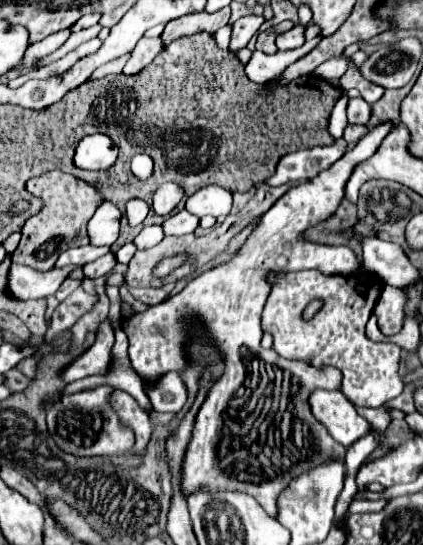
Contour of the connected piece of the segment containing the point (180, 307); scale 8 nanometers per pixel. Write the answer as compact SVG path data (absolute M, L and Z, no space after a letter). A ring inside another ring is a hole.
M393 123L371 129L357 147L347 151L329 171L289 189L265 215L261 215L261 221L229 261L201 273L189 281L181 293L125 321L123 329L129 337L131 365L149 387L157 381L157 377L151 375L151 369L159 375L169 371L181 373L185 369L184 345L193 335L191 315L201 319L203 327L223 351L225 371L215 381L209 399L205 399L197 413L193 439L185 455L183 487L187 495L197 491L197 487L245 491L255 497L269 515L275 515L277 491L281 491L297 471L321 463L321 459L327 459L333 451L337 451L341 459L345 457L345 447L335 439L329 439L329 433L313 419L307 405L313 389L339 389L341 373L337 369L315 369L301 361L283 359L273 349L261 347L259 323L271 287L265 275L297 269L317 269L323 275L345 275L362 267L349 246L309 243L303 233L307 227L327 219L339 207L345 195L345 183L355 165L369 159L391 129Z

